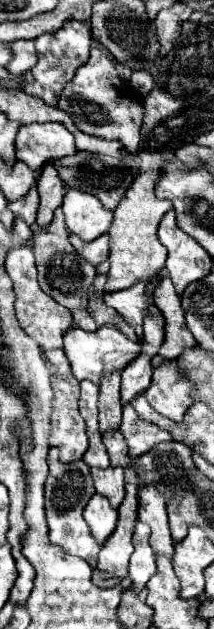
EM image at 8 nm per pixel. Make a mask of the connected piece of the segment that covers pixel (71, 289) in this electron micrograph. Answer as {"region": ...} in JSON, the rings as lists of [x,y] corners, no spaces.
{"region":[[[62,208],[56,210],[52,224],[46,230],[36,230],[34,232],[34,256],[36,256],[36,268],[38,268],[38,282],[40,288],[52,296],[58,304],[66,306],[72,316],[74,316],[74,324],[82,330],[98,330],[96,322],[90,318],[88,310],[86,310],[86,302],[88,302],[88,286],[92,284],[94,276],[96,276],[96,268],[92,264],[86,264],[86,260],[82,260],[82,256],[78,256],[78,252],[72,248],[72,244],[68,242],[68,230],[64,224],[64,214]]]}

